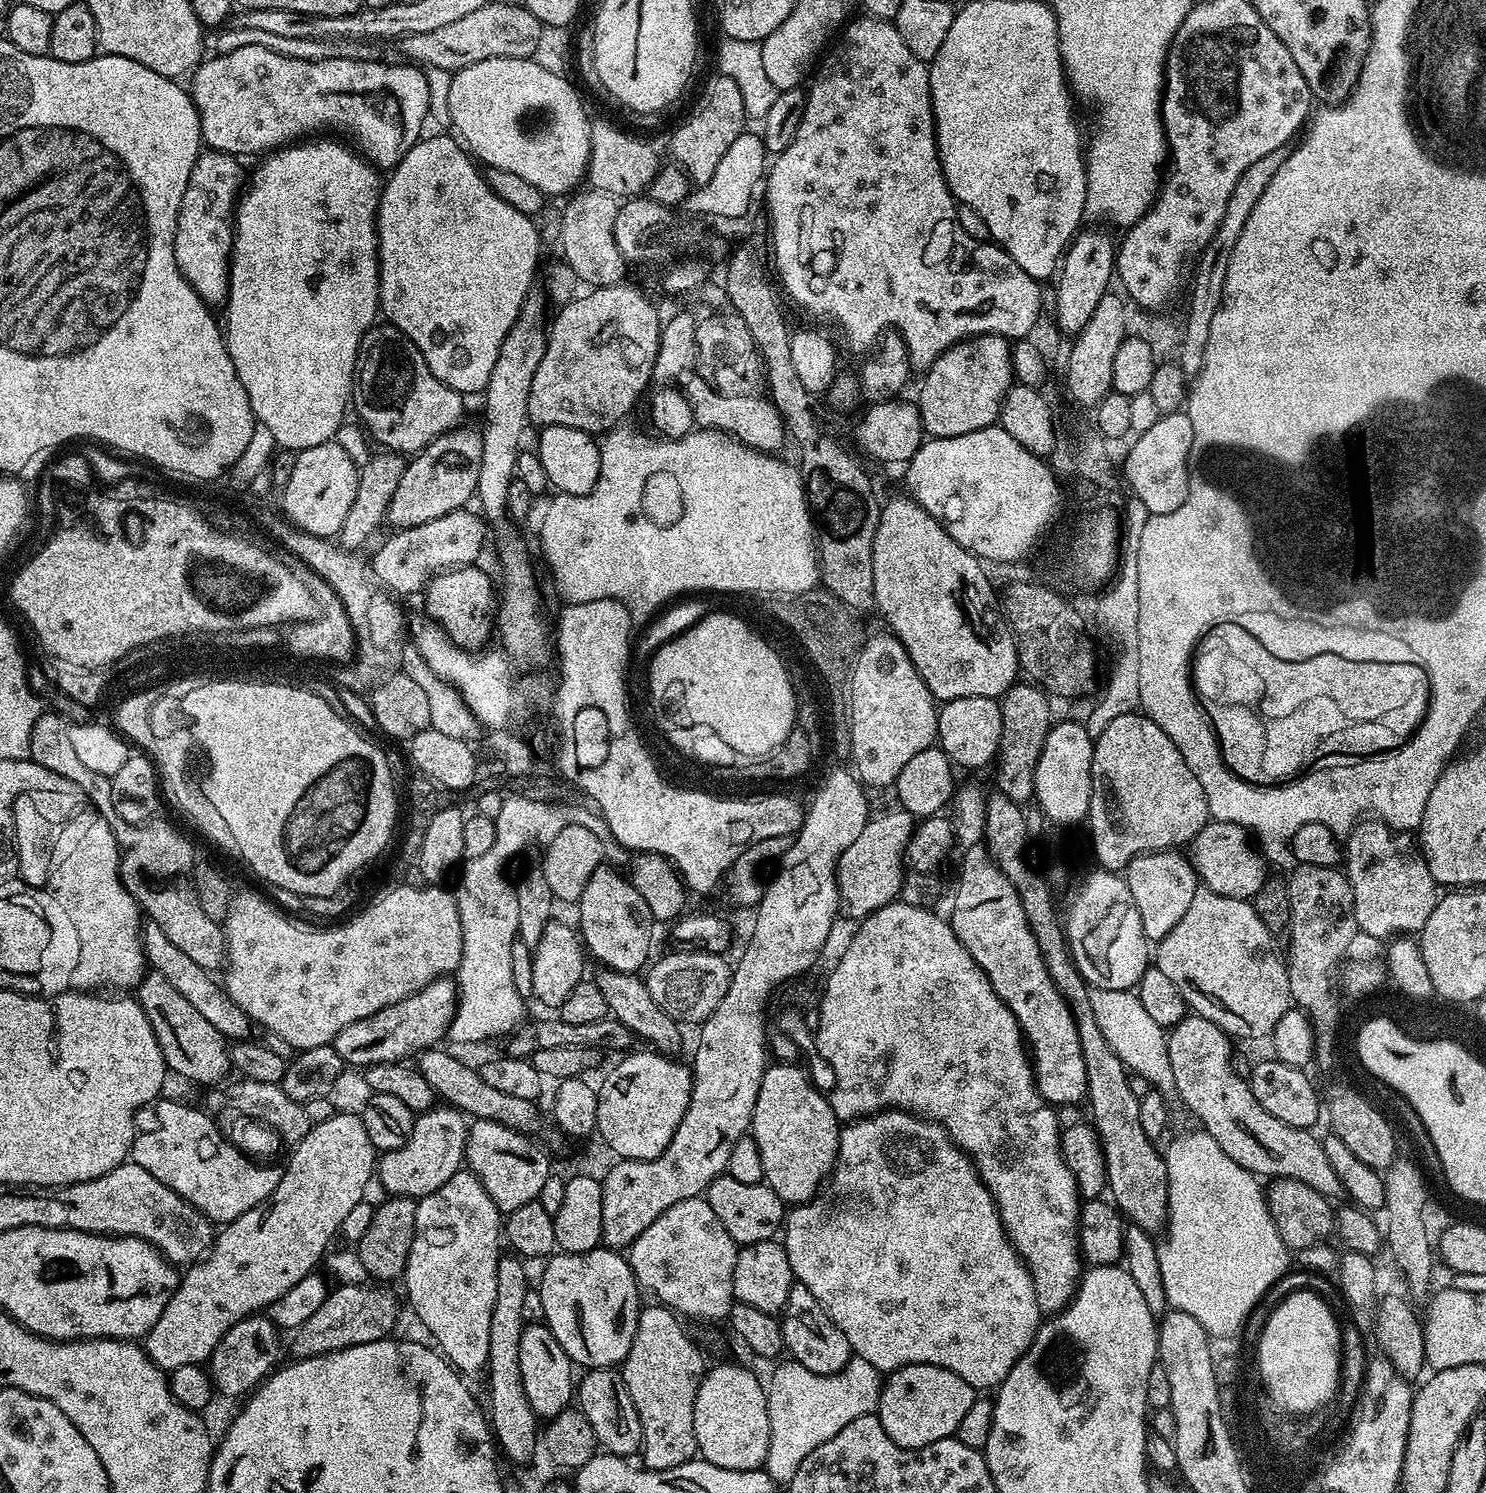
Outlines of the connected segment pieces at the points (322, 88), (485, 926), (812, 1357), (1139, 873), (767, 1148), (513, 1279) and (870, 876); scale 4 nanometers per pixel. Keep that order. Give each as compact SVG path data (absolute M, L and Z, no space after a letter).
M246 44L222 56L211 56L191 73L190 95L198 110L201 141L213 152L226 152L230 156L245 158L255 152L271 154L301 138L345 132L351 147L369 164L380 170L391 170L421 139L425 131L424 120L429 119L428 77L419 67L408 62L378 64L372 60L344 58L295 60L292 56L282 56L260 44Z
M513 794L505 795L495 820L494 846L478 858L464 860L459 869L460 881L454 895L462 924L462 958L456 1012L448 1023L447 1035L456 1044L480 1044L491 1036L502 1038L525 1023L526 1000L514 990L510 967L510 946L518 939L518 898L515 883L508 881L508 863L535 838L540 815L541 809L525 807Z
M793 1283L790 1294L786 1298L779 1317L780 1329L784 1335L784 1346L789 1356L795 1363L806 1366L814 1374L838 1374L852 1359L854 1353L850 1342L846 1342L846 1334L834 1326L834 1322L822 1310L818 1298L806 1290L806 1286Z
M1180 850L1147 852L1144 856L1134 857L1122 873L1130 886L1134 906L1138 906L1144 939L1149 942L1159 942L1166 938L1166 934L1170 934L1170 930L1178 924L1182 914L1186 914L1186 909L1198 891L1196 869L1192 867L1191 859L1182 853Z
M776 1062L773 1065L773 1068L771 1065L764 1069L758 1098L754 1102L750 1135L762 1158L763 1183L767 1184L770 1190L774 1190L774 1194L778 1194L778 1198L783 1200L785 1205L799 1206L808 1203L832 1175L842 1124L836 1119L831 1099L825 1093L823 1096L808 1081L808 1076L799 1068L799 1063Z
M515 1254L501 1255L498 1262L498 1294L494 1298L494 1314L490 1314L490 1354L488 1355L488 1404L486 1412L490 1417L490 1427L499 1451L504 1452L516 1464L524 1464L538 1452L538 1418L526 1398L526 1389L522 1387L522 1366L518 1366L518 1342L526 1327L524 1303L528 1300L528 1272L524 1269L525 1261Z
M895 810L873 815L862 826L862 834L840 855L836 863L836 885L840 895L841 913L859 922L874 910L893 903L901 895L906 875L904 851L912 837L914 818L909 812Z

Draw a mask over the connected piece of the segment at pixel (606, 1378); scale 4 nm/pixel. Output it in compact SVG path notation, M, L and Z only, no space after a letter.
M589 1368L583 1375L575 1385L574 1400L586 1422L590 1422L597 1445L609 1456L635 1457L642 1442L642 1422L638 1410L634 1410L623 1375L616 1368Z

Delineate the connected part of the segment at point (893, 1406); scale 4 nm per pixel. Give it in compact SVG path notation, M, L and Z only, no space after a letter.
M907 1364L887 1373L880 1389L878 1415L886 1434L890 1434L890 1438L895 1444L915 1450L922 1446L930 1446L947 1436L955 1436L958 1430L958 1422L962 1422L966 1410L970 1410L970 1406L974 1406L977 1398L977 1389L972 1388L970 1382L958 1378L958 1374L954 1374L942 1366Z

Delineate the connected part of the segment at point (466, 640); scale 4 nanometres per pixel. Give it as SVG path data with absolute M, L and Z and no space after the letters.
M480 566L453 568L431 577L423 596L431 619L435 620L436 625L447 632L457 644L461 646L487 645L484 643L487 642L488 635L491 632L493 635L494 632L493 613L498 608L498 596L494 591L494 580L492 584L491 578L480 569Z

